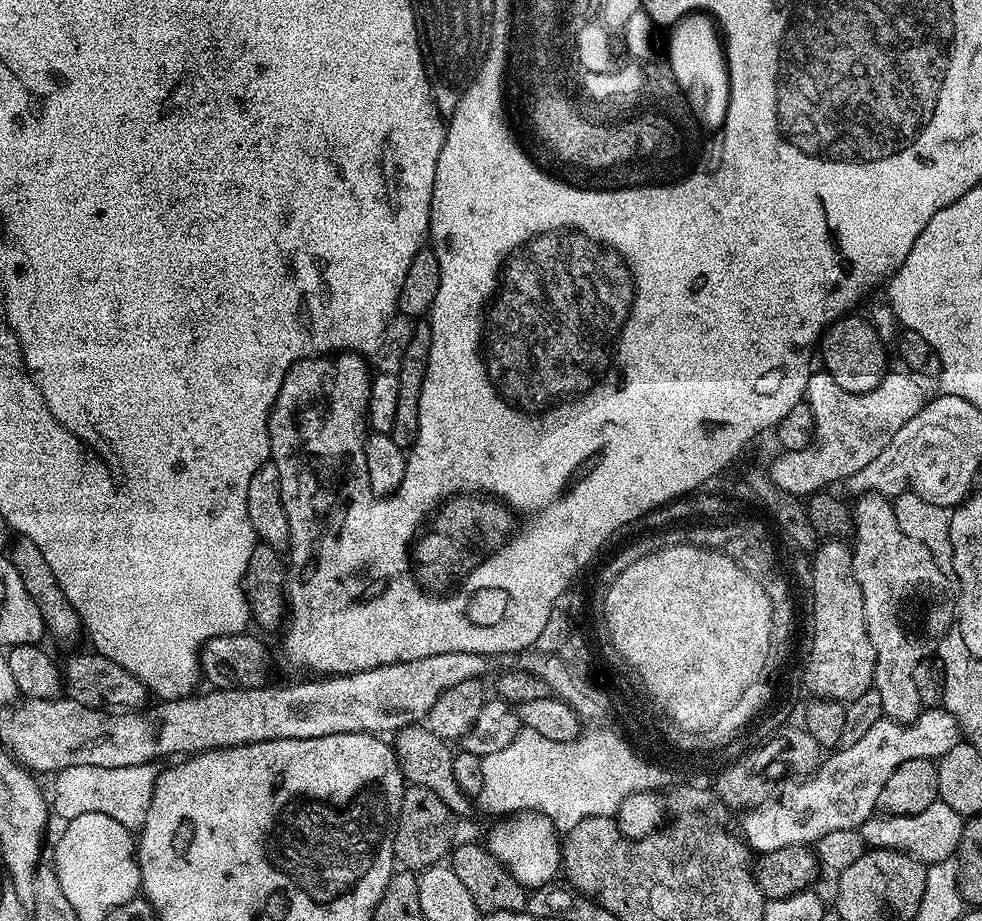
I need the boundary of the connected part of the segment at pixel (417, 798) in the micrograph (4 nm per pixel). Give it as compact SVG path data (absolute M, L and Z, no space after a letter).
M417 784L405 787L394 838L397 861L408 870L423 870L441 863L451 853L457 839L456 823L457 817L446 806L446 802L434 794L434 790L426 790Z

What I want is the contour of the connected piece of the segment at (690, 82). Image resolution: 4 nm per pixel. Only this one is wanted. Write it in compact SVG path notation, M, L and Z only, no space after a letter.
M691 19L673 25L667 37L668 53L675 65L675 74L679 76L679 83L687 89L699 117L703 119L704 124L720 124L728 92L727 68L722 62L720 34L713 32L707 20Z

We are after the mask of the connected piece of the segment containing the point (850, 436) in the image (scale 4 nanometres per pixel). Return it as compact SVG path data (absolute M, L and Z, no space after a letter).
M823 370L813 371L808 379L806 401L813 411L816 423L812 444L804 450L781 451L780 457L770 467L774 486L783 492L789 492L801 498L807 498L813 492L831 489L831 484L847 481L849 476L858 474L862 466L867 466L882 454L882 450L922 410L926 403L924 388L919 379L907 370L889 371L887 376L874 390L854 394L842 390L834 378Z

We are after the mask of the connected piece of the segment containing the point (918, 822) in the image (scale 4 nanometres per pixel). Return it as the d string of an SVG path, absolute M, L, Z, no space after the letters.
M942 803L931 804L922 810L922 814L905 816L885 816L873 814L858 831L868 848L889 848L895 852L905 852L925 864L951 860L957 855L960 839L964 833L965 817L960 816L950 806Z

